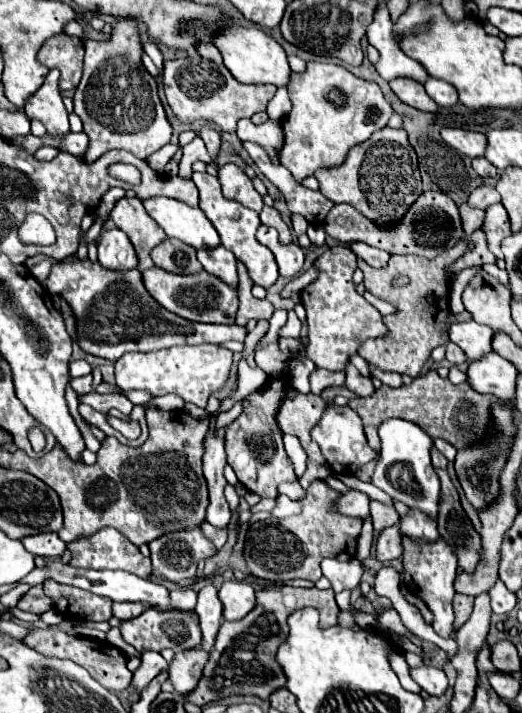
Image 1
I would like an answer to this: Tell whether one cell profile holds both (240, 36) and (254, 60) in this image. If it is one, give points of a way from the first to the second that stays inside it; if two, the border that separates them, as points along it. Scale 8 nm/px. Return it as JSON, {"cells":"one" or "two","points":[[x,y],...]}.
{"cells":"one","points":[[243,49]]}

